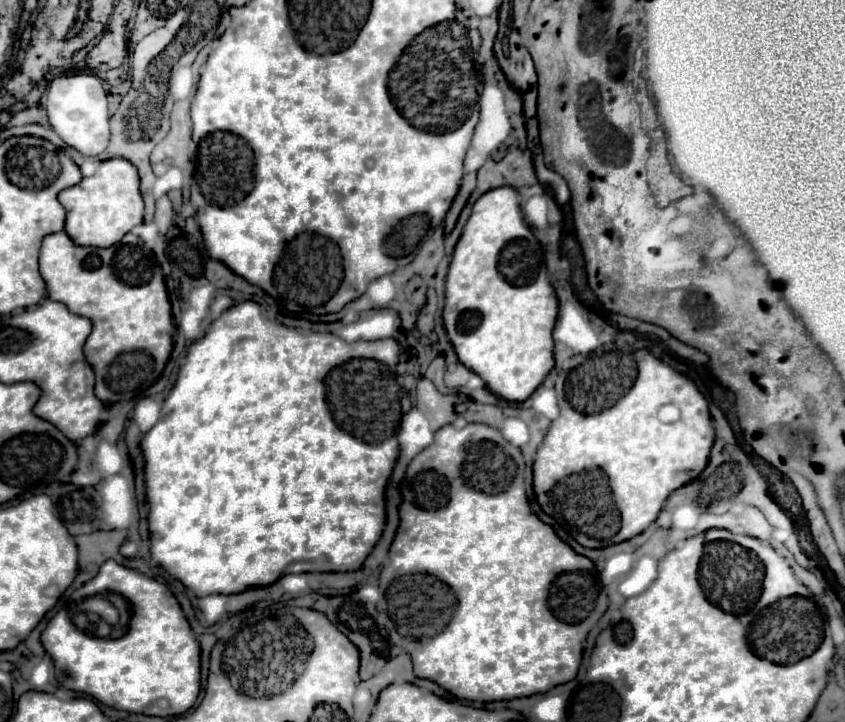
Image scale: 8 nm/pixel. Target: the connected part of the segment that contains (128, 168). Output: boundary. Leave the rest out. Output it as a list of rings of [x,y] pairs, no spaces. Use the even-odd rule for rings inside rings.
[[[111,158],[99,164],[95,176],[83,178],[77,186],[71,186],[59,194],[61,206],[67,210],[65,232],[77,246],[95,246],[95,248],[109,248],[117,244],[133,226],[143,222],[143,198],[139,192],[139,174],[135,166],[125,158]]]

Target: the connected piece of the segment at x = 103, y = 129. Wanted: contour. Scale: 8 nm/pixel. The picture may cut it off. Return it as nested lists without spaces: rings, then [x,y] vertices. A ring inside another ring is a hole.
[[[71,74],[55,78],[47,88],[47,116],[51,128],[83,156],[97,156],[109,144],[109,108],[103,80],[93,74]]]

